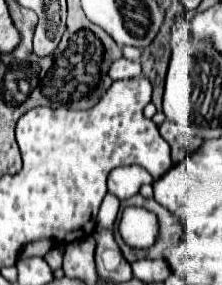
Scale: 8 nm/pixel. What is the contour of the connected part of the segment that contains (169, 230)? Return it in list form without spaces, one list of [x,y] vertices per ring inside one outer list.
[[[136,194],[136,196],[128,198],[128,200],[124,200],[124,202],[122,202],[122,208],[132,206],[132,204],[142,206],[142,208],[146,208],[146,210],[152,210],[152,212],[158,216],[158,220],[160,220],[160,236],[158,236],[156,246],[152,246],[152,248],[148,248],[148,250],[134,250],[134,248],[130,248],[130,246],[120,246],[124,258],[126,258],[128,262],[136,262],[136,260],[140,260],[140,258],[162,258],[164,250],[166,250],[168,246],[176,244],[176,242],[182,238],[182,232],[184,232],[184,230],[182,230],[182,226],[180,226],[180,220],[178,220],[174,214],[170,214],[168,210],[164,210],[164,206],[160,206],[154,198],[144,198],[144,196]]]

